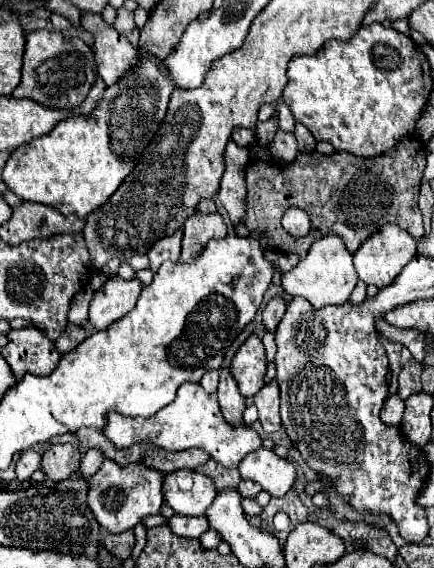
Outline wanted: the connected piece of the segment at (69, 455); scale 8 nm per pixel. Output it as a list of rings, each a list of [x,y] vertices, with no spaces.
[[[51,444],[41,454],[41,470],[49,480],[59,482],[79,472],[81,454],[73,444]]]

